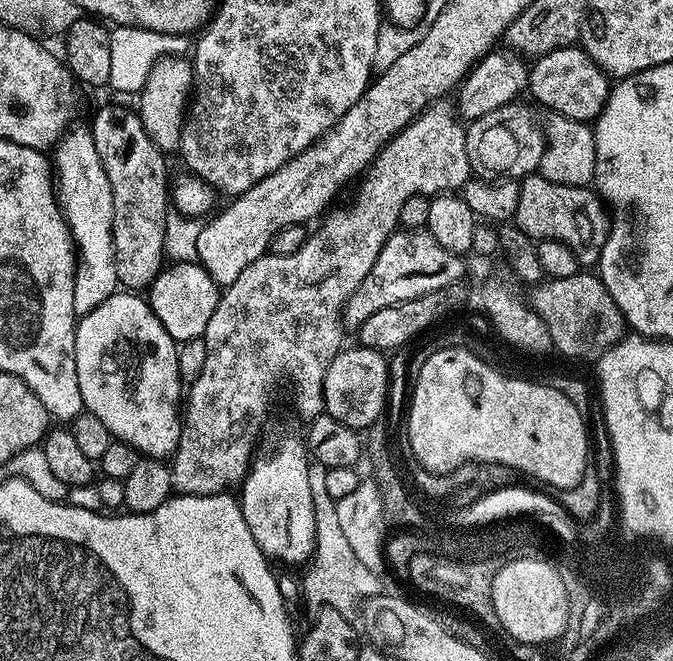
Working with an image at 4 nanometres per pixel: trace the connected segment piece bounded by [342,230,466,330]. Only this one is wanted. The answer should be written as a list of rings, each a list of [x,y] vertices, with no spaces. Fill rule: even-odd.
[[[427,230],[393,232],[382,246],[370,274],[362,278],[354,294],[350,294],[350,298],[344,303],[343,323],[349,329],[359,330],[362,322],[370,318],[370,314],[378,314],[378,310],[386,310],[386,306],[401,304],[430,294],[434,290],[459,285],[459,280],[464,276],[464,262],[464,256],[456,256],[450,250],[442,250],[442,246],[434,242]]]

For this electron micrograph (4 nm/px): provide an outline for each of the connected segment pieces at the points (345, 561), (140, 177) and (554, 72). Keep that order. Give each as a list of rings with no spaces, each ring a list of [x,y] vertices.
[[[315,462],[309,463],[310,494],[314,502],[314,522],[316,523],[316,541],[312,551],[312,559],[303,569],[302,593],[305,605],[316,604],[317,609],[333,608],[345,614],[357,611],[358,605],[372,596],[379,596],[385,591],[381,573],[366,570],[358,558],[354,558],[354,550],[342,538],[342,530],[338,526],[336,501],[326,494],[326,474],[328,469]]]
[[[108,104],[105,108],[98,109],[96,117],[90,121],[90,127],[94,138],[94,150],[98,150],[98,158],[102,158],[102,170],[106,170],[106,178],[110,178],[110,190],[114,190],[114,230],[112,233],[114,234],[114,270],[119,287],[124,290],[147,290],[166,264],[164,236],[170,213],[170,175],[168,176],[168,168],[164,165],[165,153],[161,152],[158,146],[154,146],[154,142],[150,142],[150,134],[146,134],[146,130],[142,126],[139,111],[132,109],[131,112],[130,109],[123,108],[120,104]]]
[[[583,47],[559,48],[550,54],[535,57],[528,75],[530,96],[549,113],[571,120],[595,121],[606,106],[610,91],[610,77],[589,58]]]

